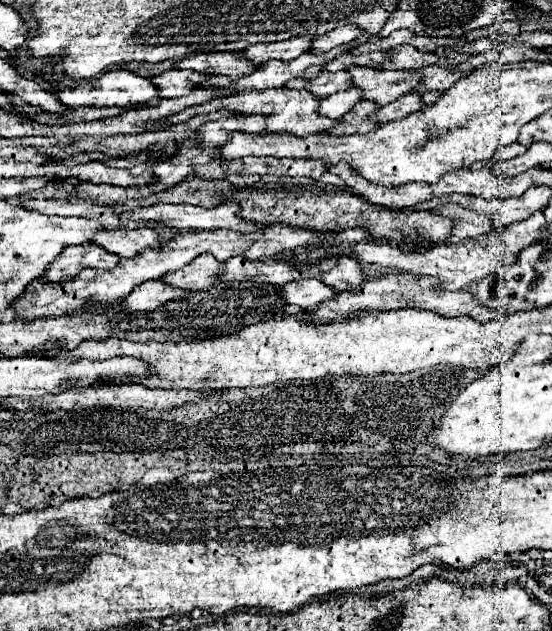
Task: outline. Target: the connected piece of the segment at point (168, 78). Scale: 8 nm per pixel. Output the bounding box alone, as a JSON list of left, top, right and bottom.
[152,69,208,97]

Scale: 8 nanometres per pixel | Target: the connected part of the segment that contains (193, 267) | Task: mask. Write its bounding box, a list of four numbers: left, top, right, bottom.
[162,255,222,289]

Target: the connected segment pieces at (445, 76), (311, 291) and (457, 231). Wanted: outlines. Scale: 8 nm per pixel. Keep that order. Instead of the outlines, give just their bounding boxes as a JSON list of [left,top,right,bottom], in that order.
[[418,65,470,93],[282,279,338,309],[436,203,496,239]]

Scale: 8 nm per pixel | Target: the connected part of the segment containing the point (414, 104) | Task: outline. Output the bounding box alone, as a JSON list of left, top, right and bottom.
[372,93,426,123]

